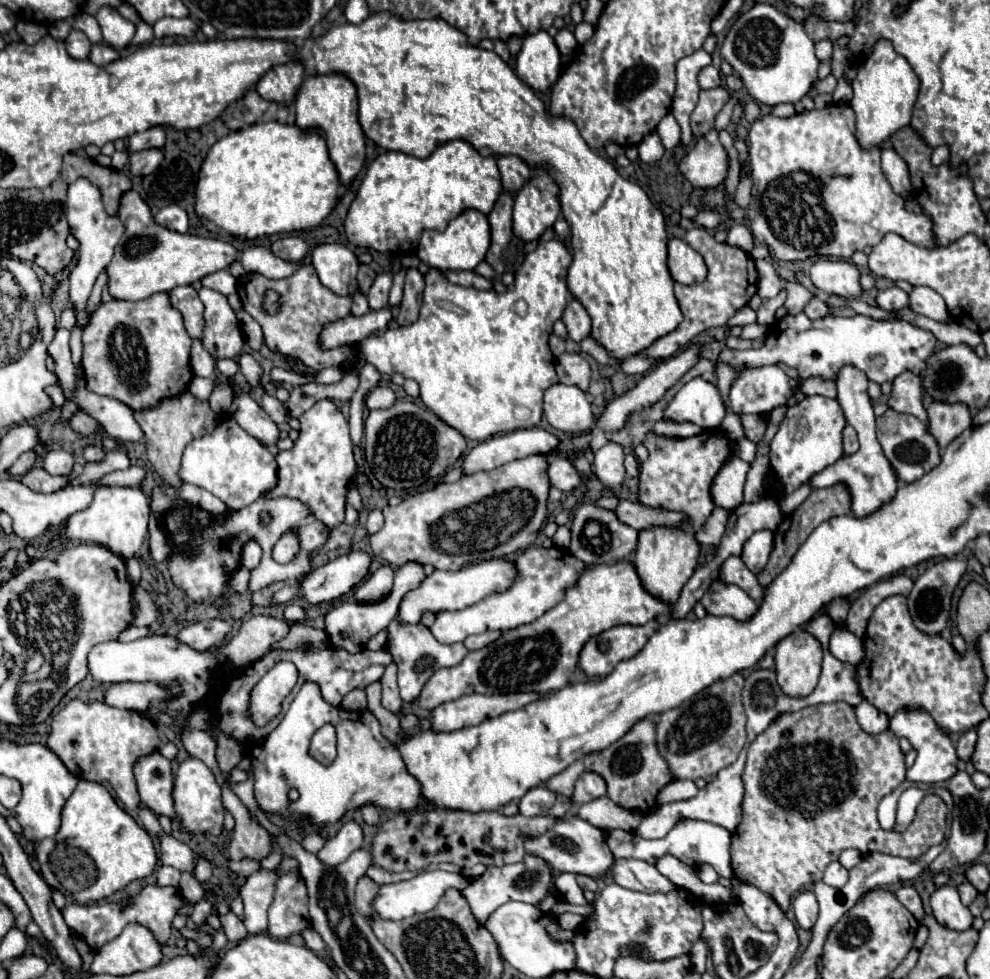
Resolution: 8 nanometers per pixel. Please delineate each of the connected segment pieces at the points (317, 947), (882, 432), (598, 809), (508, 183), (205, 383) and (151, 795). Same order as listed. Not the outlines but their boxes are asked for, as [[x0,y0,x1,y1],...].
[[303,928,327,954],[877,410,941,484],[575,796,643,832],[497,156,531,196],[189,376,215,400],[133,752,175,820]]

